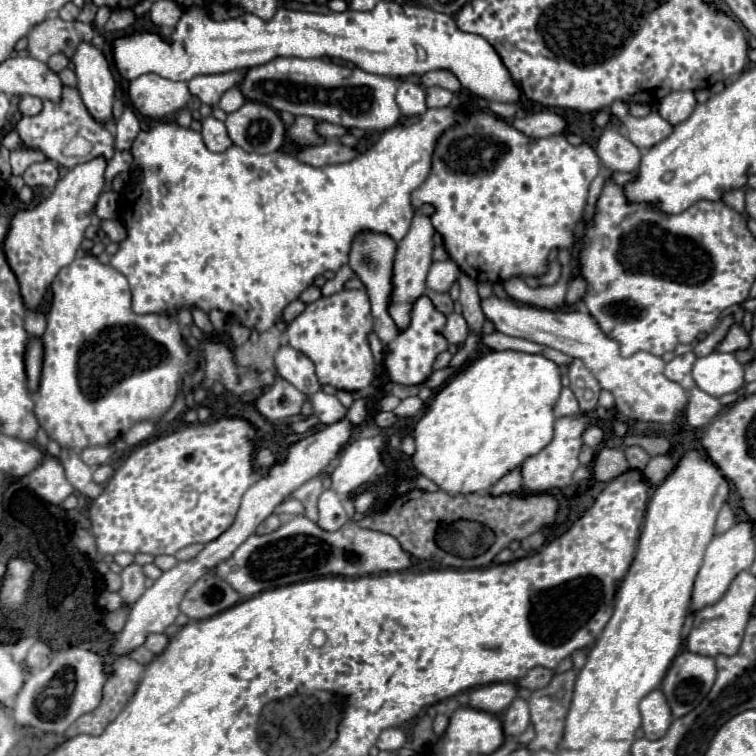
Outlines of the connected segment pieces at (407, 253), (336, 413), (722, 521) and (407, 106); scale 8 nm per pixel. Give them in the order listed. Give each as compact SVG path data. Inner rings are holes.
M423 206L421 210L415 212L411 228L407 232L407 236L397 244L397 254L393 260L393 292L391 292L391 304L389 304L389 316L393 318L395 326L399 332L403 332L409 322L411 322L411 310L415 300L419 300L419 296L425 294L425 278L427 278L427 270L431 266L431 252L433 252L433 226L429 220L429 214L433 210L429 206Z
M319 390L317 394L313 394L309 400L311 400L311 406L313 406L313 414L323 424L339 422L347 414L345 406L333 394L325 394L323 390Z
M725 502L725 504L721 506L721 510L719 510L715 532L717 532L717 534L721 534L721 532L729 530L733 524L735 524L735 512L733 512L733 508L731 508L731 506Z
M401 82L397 88L397 106L403 116L417 116L427 110L425 106L425 90L415 82Z

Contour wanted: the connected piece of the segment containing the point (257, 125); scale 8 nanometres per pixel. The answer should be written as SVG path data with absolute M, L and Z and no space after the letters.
M245 102L225 120L229 138L245 152L269 154L283 146L285 124L277 112L259 102Z

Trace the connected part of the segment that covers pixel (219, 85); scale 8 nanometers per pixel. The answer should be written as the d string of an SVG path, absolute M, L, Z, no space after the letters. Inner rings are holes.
M235 70L227 74L213 74L213 76L195 76L189 80L189 90L193 96L197 96L207 106L217 106L223 92L233 88L237 82L241 82L245 70Z

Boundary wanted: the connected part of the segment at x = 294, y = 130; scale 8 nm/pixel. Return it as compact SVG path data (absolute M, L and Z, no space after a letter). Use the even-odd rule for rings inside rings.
M295 116L295 122L289 126L287 134L291 138L291 142L297 148L307 148L307 146L315 146L315 144L323 144L325 138L317 134L317 122L319 120L311 120L311 116Z

